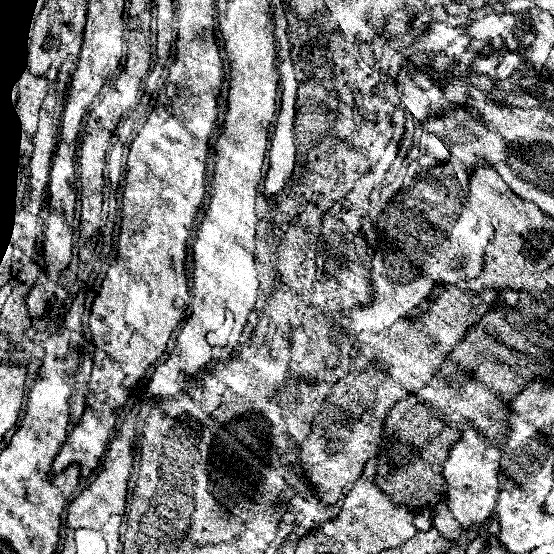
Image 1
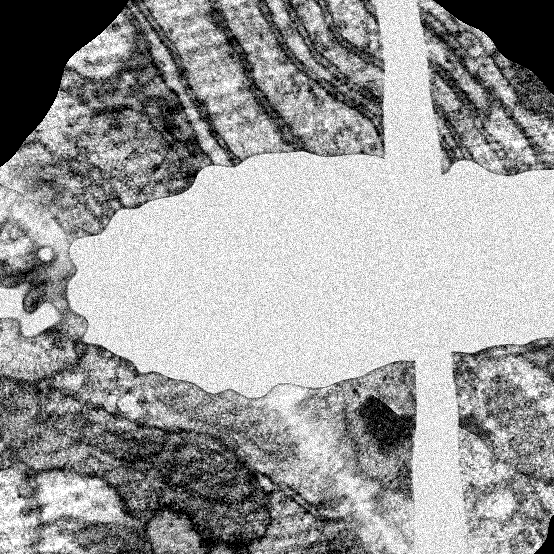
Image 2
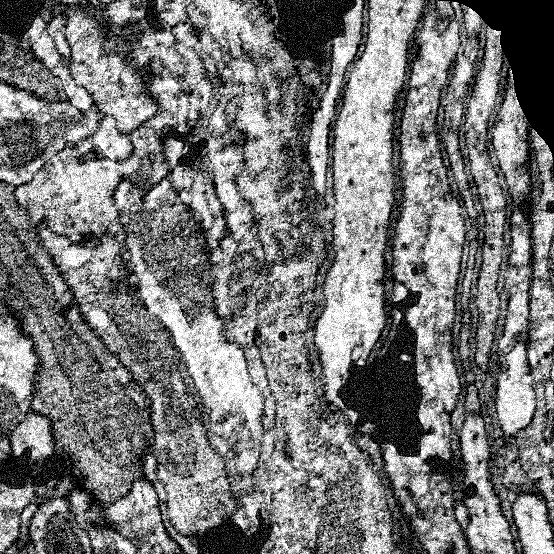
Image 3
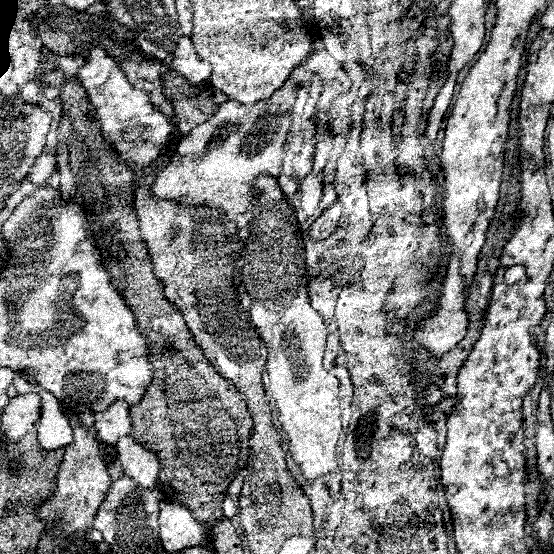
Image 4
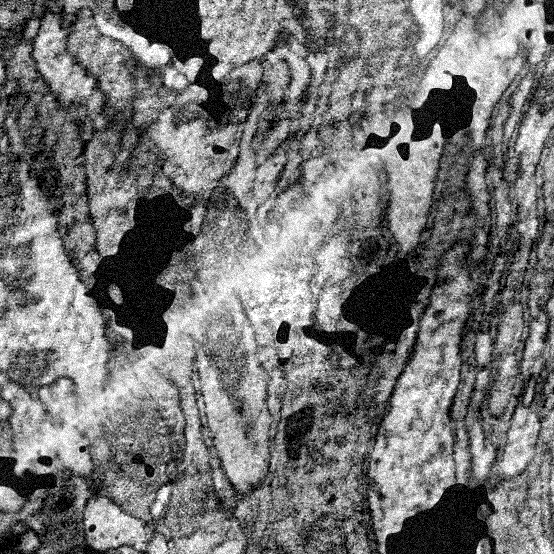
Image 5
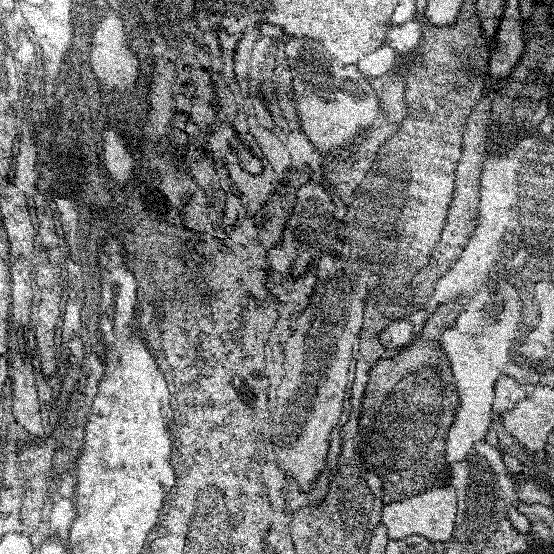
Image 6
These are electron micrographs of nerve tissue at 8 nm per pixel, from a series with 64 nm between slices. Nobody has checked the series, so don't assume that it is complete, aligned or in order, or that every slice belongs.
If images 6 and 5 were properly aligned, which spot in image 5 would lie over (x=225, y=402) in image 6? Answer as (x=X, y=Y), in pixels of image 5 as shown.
(x=322, y=435)

